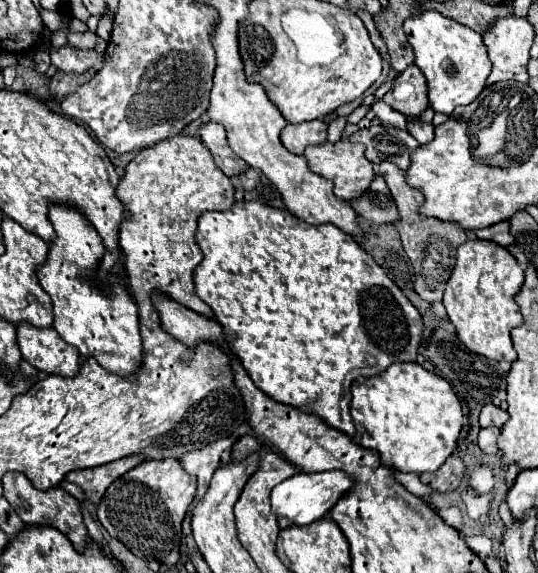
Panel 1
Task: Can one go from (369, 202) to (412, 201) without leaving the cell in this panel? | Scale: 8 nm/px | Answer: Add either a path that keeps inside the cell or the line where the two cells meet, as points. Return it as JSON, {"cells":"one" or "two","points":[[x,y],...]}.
{"cells":"two","points":[[377,176],[382,176],[384,178],[384,181],[386,181],[388,189],[390,190],[391,196],[395,201],[399,213],[399,221],[395,224]]}

